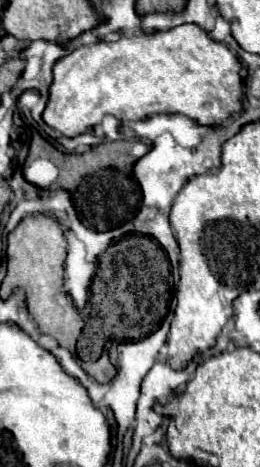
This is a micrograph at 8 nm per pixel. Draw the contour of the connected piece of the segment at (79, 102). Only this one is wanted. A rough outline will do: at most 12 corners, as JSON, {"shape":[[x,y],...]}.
{"shape":[[198,25],[98,41],[54,65],[42,119],[242,109],[236,55]]}

